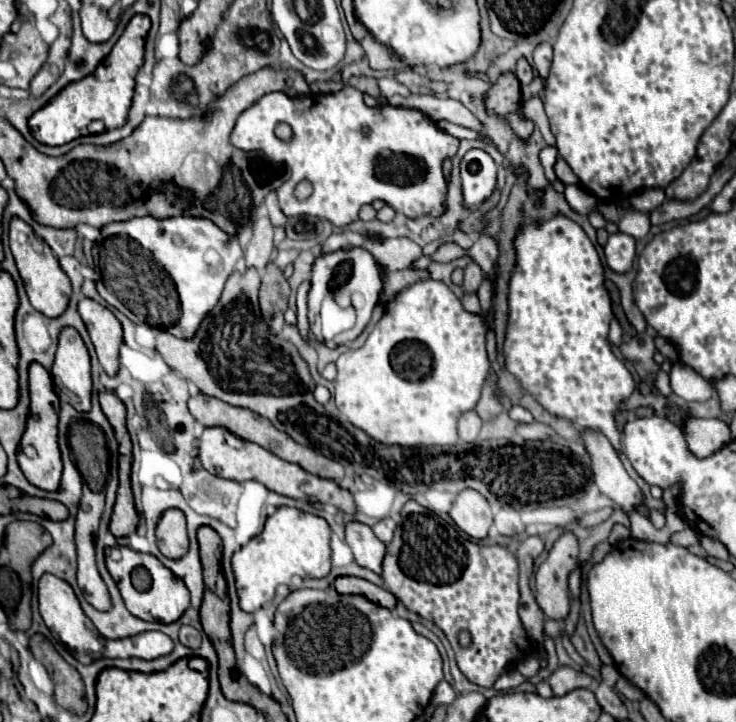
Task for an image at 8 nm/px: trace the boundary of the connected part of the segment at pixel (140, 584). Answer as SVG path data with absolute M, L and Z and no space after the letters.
M113 546L113 548L107 548L105 558L107 558L107 568L111 576L121 590L125 606L133 616L139 616L141 620L147 620L147 622L171 624L171 622L177 622L183 616L183 612L189 608L189 590L155 556L135 552L127 546Z

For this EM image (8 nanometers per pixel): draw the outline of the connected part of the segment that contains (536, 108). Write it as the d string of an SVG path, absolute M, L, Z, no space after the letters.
M537 96L531 98L531 100L527 100L527 102L523 102L523 104L519 106L519 116L521 116L523 120L531 120L531 122L541 130L545 142L547 142L549 146L555 146L555 136L553 136L553 132L551 132L551 128L549 128L549 120L547 120L547 114L545 114L543 102L541 102Z

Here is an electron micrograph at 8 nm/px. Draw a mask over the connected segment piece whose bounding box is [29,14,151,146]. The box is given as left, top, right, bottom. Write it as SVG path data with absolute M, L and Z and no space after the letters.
M133 16L111 54L105 58L103 64L97 66L97 70L91 76L69 84L45 108L37 110L29 118L33 138L47 146L63 146L75 138L89 136L89 124L93 120L103 120L107 130L121 128L127 122L127 112L131 110L131 100L135 94L135 76L145 60L145 36L149 28L151 20L147 16Z

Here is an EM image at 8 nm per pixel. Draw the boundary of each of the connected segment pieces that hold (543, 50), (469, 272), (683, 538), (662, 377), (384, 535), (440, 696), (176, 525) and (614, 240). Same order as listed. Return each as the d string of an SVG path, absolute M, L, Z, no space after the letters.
M543 42L535 48L533 52L533 68L537 70L537 74L545 80L549 76L549 68L551 68L551 62L553 62L553 48L551 44Z
M469 262L469 266L465 268L465 282L463 282L463 288L465 288L467 292L475 292L475 290L479 288L481 280L483 280L483 272L481 272L479 264Z
M685 528L685 530L681 530L681 532L675 532L675 534L671 536L671 542L673 542L673 544L679 544L679 546L691 546L691 544L697 544L699 538L697 538L695 530Z
M657 370L655 378L651 380L651 386L653 386L659 394L663 394L665 398L671 398L671 396L673 396L673 392L671 392L671 388L669 388L669 376L667 376L663 370Z
M383 518L381 522L377 522L375 526L373 526L373 532L375 532L375 536L383 542L383 544L389 544L391 542L391 536L393 536L393 532L395 532L395 522L391 520L391 518Z
M445 680L435 688L435 694L433 694L433 698L431 698L431 704L435 704L435 706L441 706L441 704L451 704L455 700L455 692L453 692L453 688L451 688L451 684L447 684Z
M167 510L157 524L157 546L165 558L179 560L189 550L187 522L181 510Z
M621 232L609 236L605 244L605 260L613 272L617 274L629 272L633 266L633 258L635 258L635 240L631 236Z

